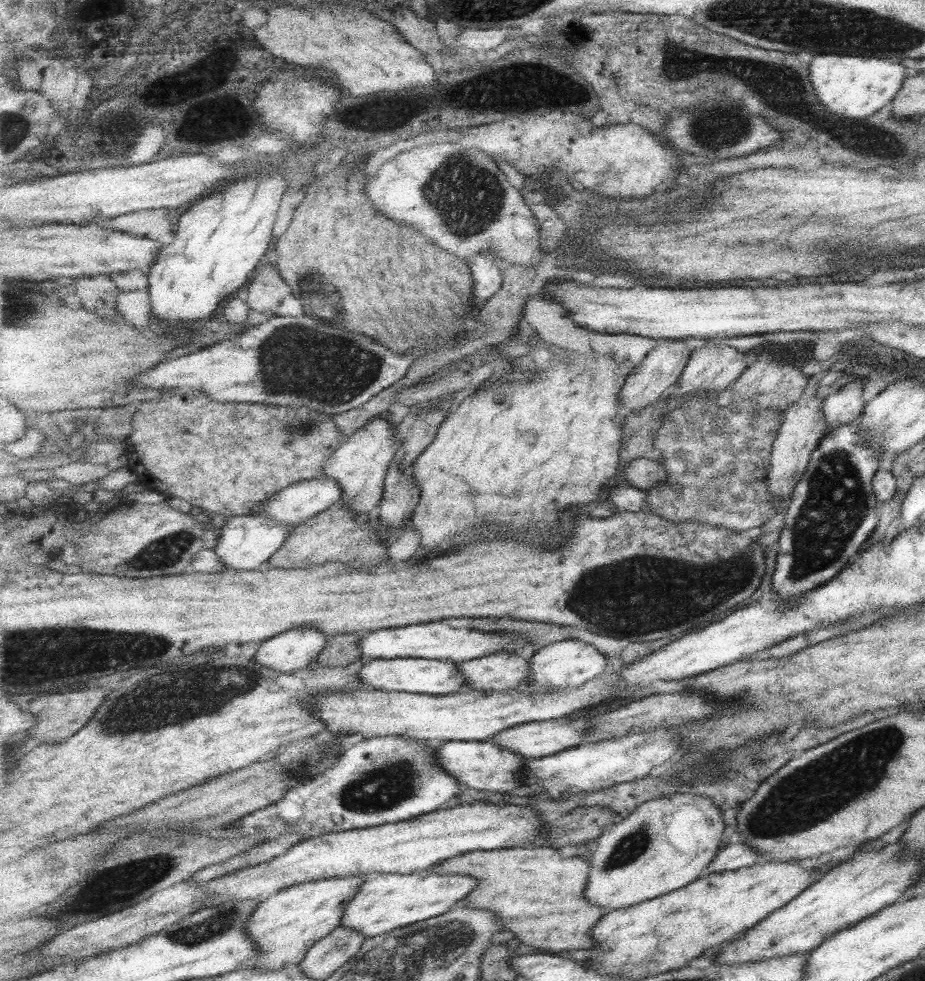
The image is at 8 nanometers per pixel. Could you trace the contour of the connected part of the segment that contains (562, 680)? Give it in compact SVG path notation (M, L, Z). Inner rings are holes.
M577 638L561 640L549 646L544 646L530 659L528 683L531 688L529 692L579 687L595 676L607 675L605 668L607 668L607 658L595 646Z

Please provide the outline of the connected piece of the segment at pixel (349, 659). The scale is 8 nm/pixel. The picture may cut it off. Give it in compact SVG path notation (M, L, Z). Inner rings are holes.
M362 633L336 634L328 638L328 645L315 660L318 666L349 666L362 658L360 643Z

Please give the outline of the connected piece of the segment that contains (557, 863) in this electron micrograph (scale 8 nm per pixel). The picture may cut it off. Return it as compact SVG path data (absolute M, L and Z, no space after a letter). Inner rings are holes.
M541 846L509 847L490 851L475 851L448 858L439 863L430 872L439 874L463 874L478 880L478 888L463 899L467 908L485 908L486 913L494 912L502 918L502 926L514 935L514 941L533 946L542 952L556 952L565 949L593 949L597 944L590 935L594 926L611 910L599 906L586 898L589 885L591 863L579 856L563 858L557 849Z

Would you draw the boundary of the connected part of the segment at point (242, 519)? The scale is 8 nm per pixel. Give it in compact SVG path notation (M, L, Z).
M237 514L228 518L227 524L219 530L220 541L215 553L219 555L221 563L231 570L258 570L282 549L293 528L290 524L281 524L270 516Z

